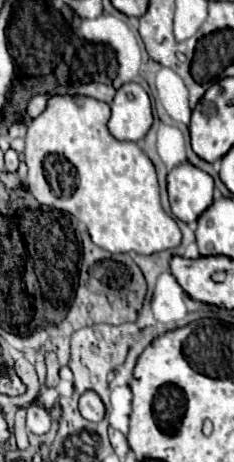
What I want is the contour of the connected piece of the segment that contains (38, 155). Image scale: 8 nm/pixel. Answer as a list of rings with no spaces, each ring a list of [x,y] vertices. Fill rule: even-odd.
[[[53,93],[47,99],[45,111],[33,119],[25,135],[25,163],[29,167],[27,189],[31,195],[53,209],[67,211],[83,221],[95,245],[111,253],[141,253],[151,255],[157,251],[173,249],[181,243],[181,231],[177,223],[163,211],[159,201],[159,183],[151,159],[133,141],[119,141],[107,129],[109,105],[87,97]]]

